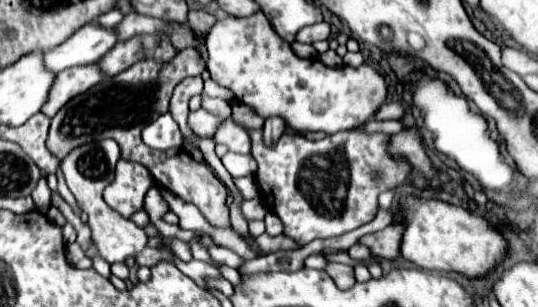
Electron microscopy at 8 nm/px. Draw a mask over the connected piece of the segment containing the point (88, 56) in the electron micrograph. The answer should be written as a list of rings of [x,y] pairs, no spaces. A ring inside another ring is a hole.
[[[84,25],[62,45],[44,55],[44,67],[48,67],[48,71],[60,73],[68,67],[96,63],[108,49],[114,47],[114,43],[116,37],[112,29]]]

